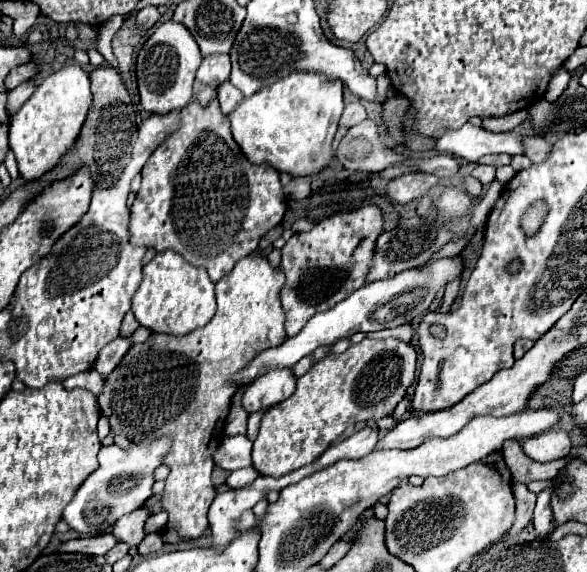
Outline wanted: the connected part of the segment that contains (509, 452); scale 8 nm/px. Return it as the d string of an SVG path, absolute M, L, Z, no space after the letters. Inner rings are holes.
M505 440L503 444L505 462L513 474L515 482L531 482L531 480L553 480L557 472L569 462L569 458L561 458L555 462L535 462L525 452L521 452L521 444L517 440Z

